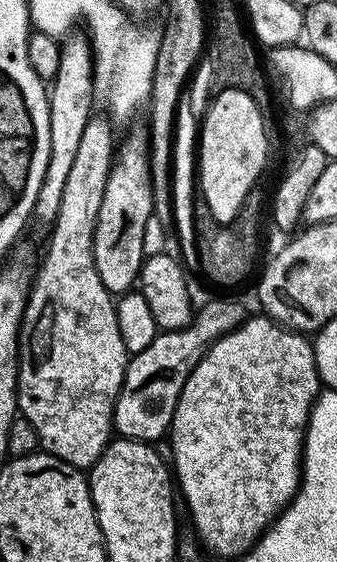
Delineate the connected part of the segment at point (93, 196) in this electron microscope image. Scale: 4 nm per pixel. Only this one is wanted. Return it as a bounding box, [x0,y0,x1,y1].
[16,116,130,468]

